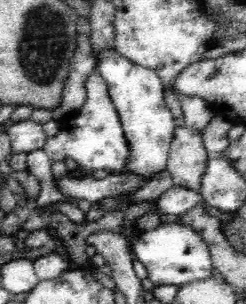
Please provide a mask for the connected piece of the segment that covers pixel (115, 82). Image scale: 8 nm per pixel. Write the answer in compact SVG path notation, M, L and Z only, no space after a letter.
M115 49L103 50L96 62L96 70L105 80L117 112L123 125L124 140L128 144L129 156L122 174L141 176L142 182L165 170L174 142L174 130L177 119L166 105L166 92L162 79L148 68L140 67L124 59Z

